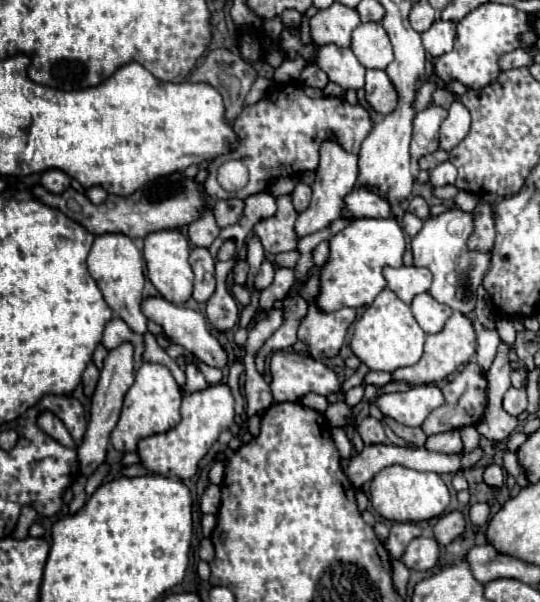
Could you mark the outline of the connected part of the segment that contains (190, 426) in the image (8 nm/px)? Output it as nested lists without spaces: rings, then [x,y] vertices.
[[[210,385],[206,391],[186,393],[182,399],[182,421],[160,435],[152,435],[138,441],[138,457],[146,471],[164,477],[190,479],[198,471],[200,459],[208,453],[212,443],[218,439],[222,429],[232,427],[234,423],[234,399],[228,385]]]

